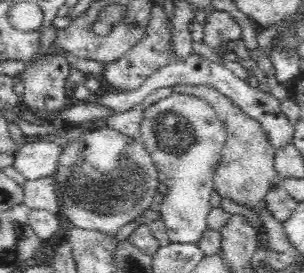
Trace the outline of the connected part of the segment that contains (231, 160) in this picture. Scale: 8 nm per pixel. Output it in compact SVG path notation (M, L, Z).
M173 86L174 92L192 95L206 101L215 111L220 121L225 125L226 143L221 149L221 158L213 175L214 187L221 197L251 209L250 207L267 207L265 197L272 186L282 186L284 177L275 170L275 155L277 149L270 145L266 132L261 125L235 105L230 98L223 95L212 86Z

